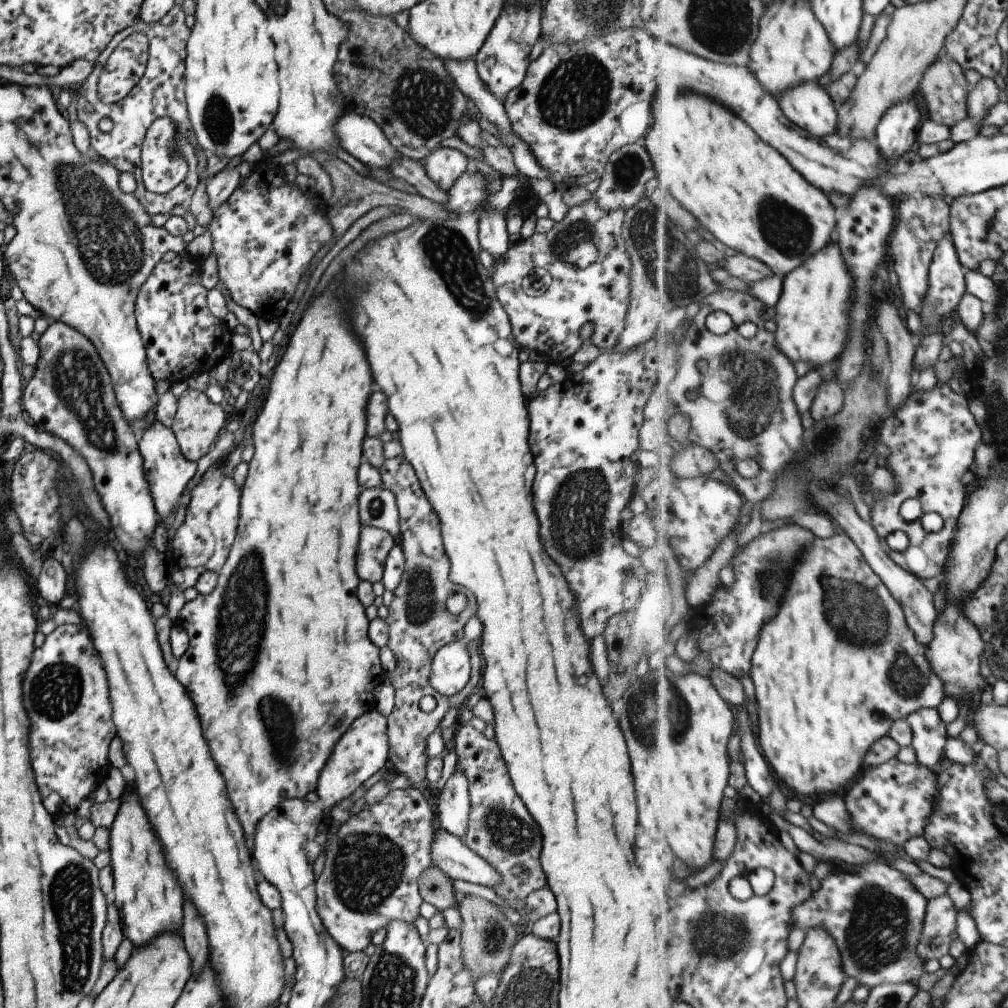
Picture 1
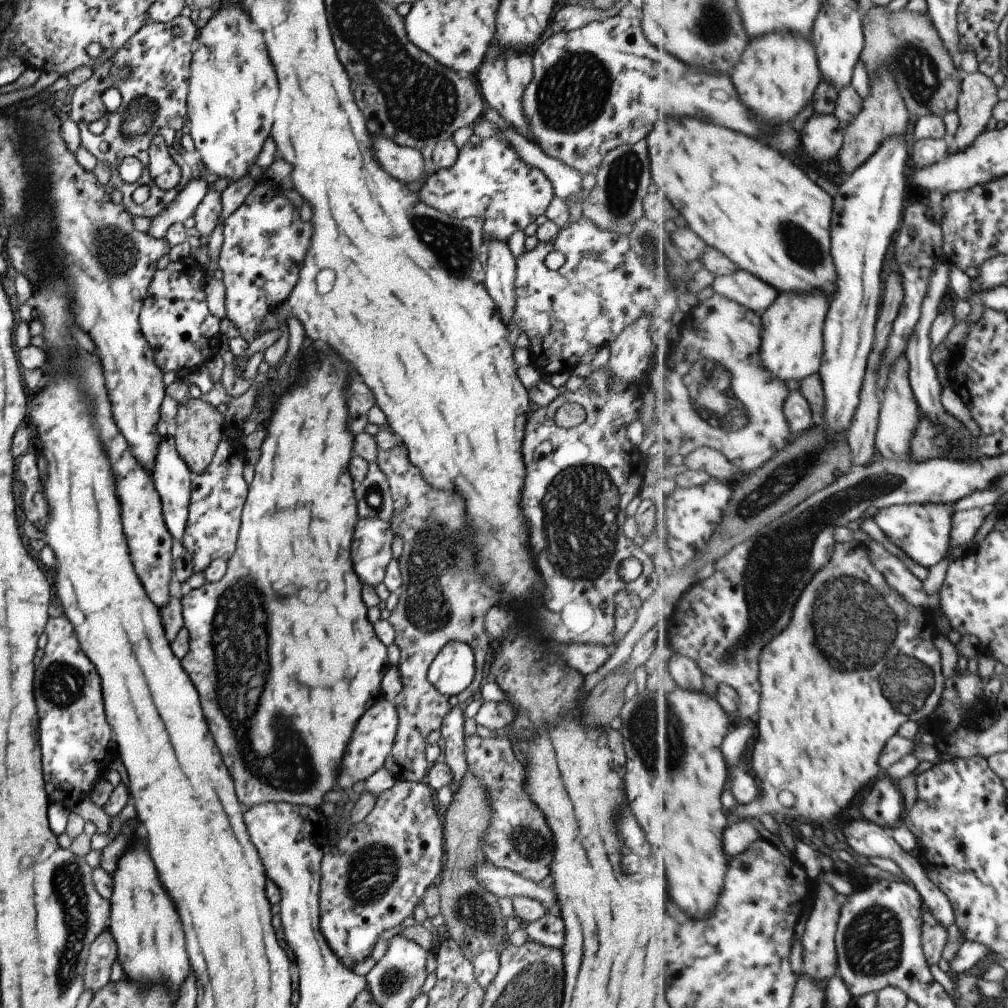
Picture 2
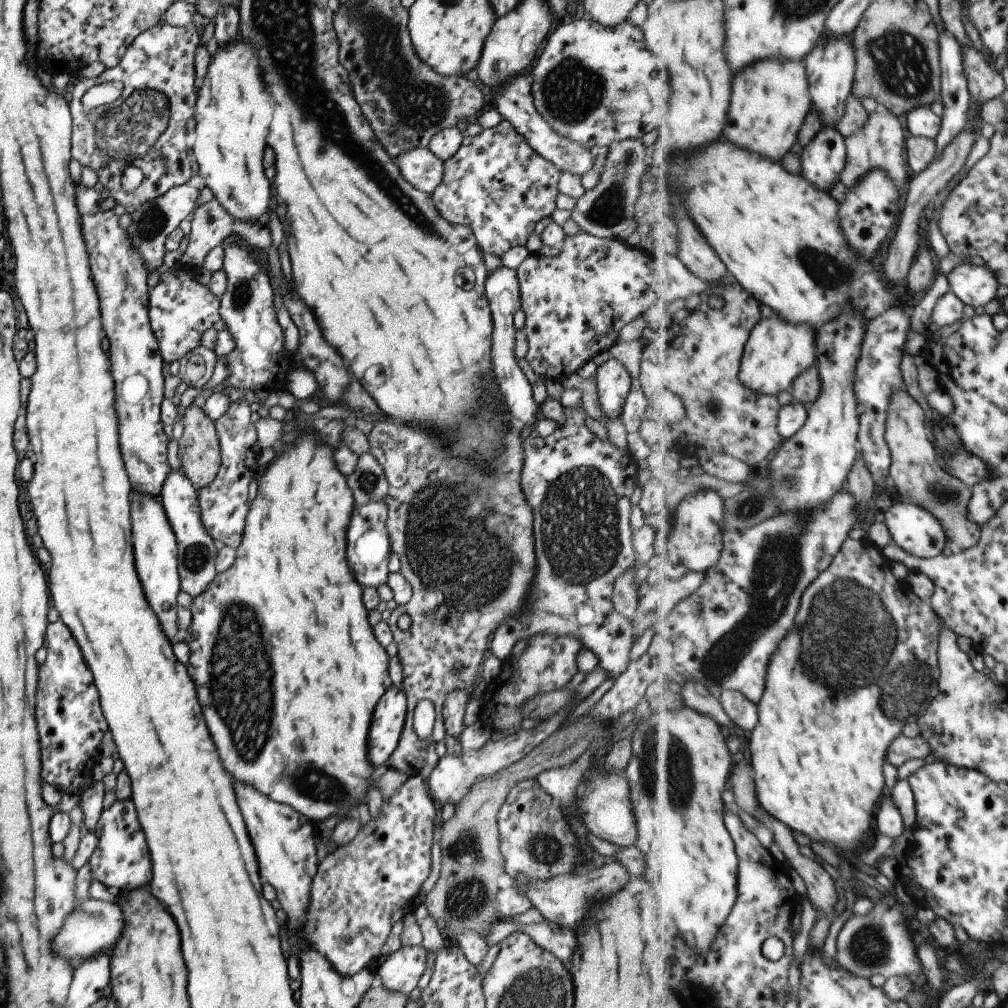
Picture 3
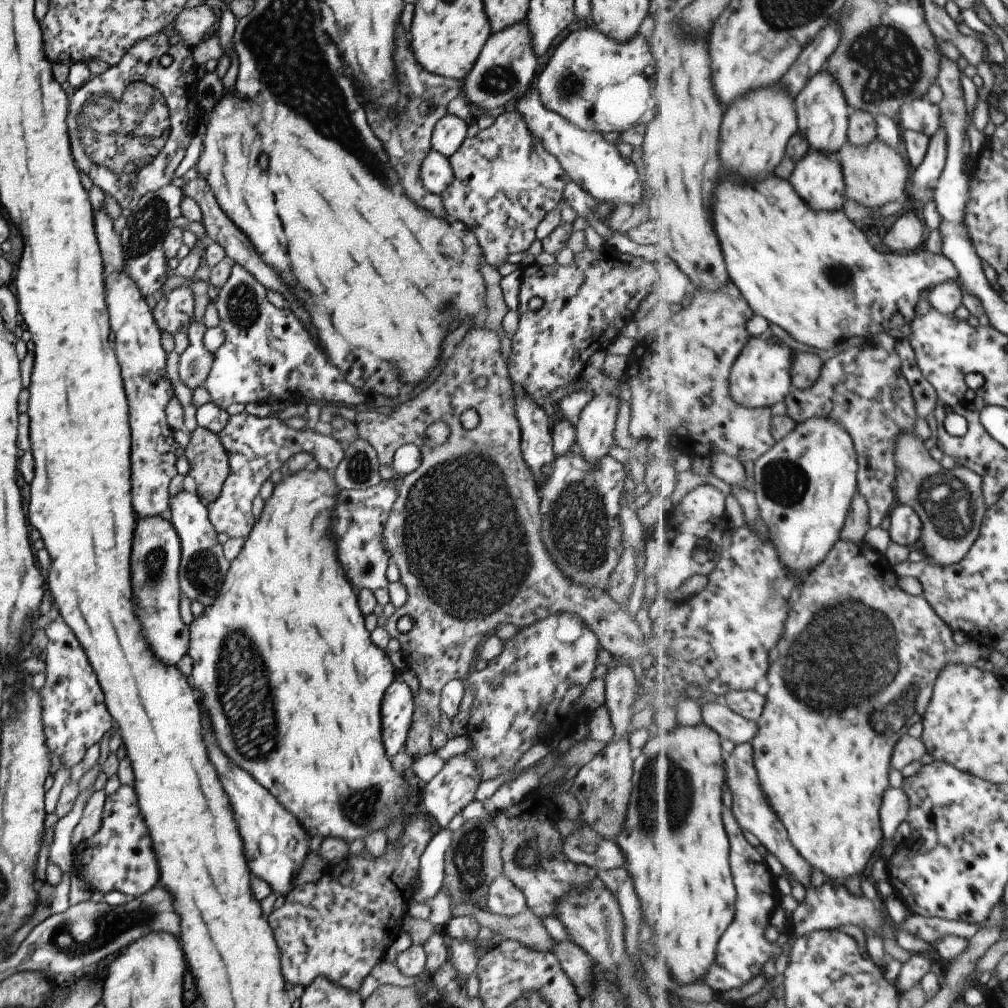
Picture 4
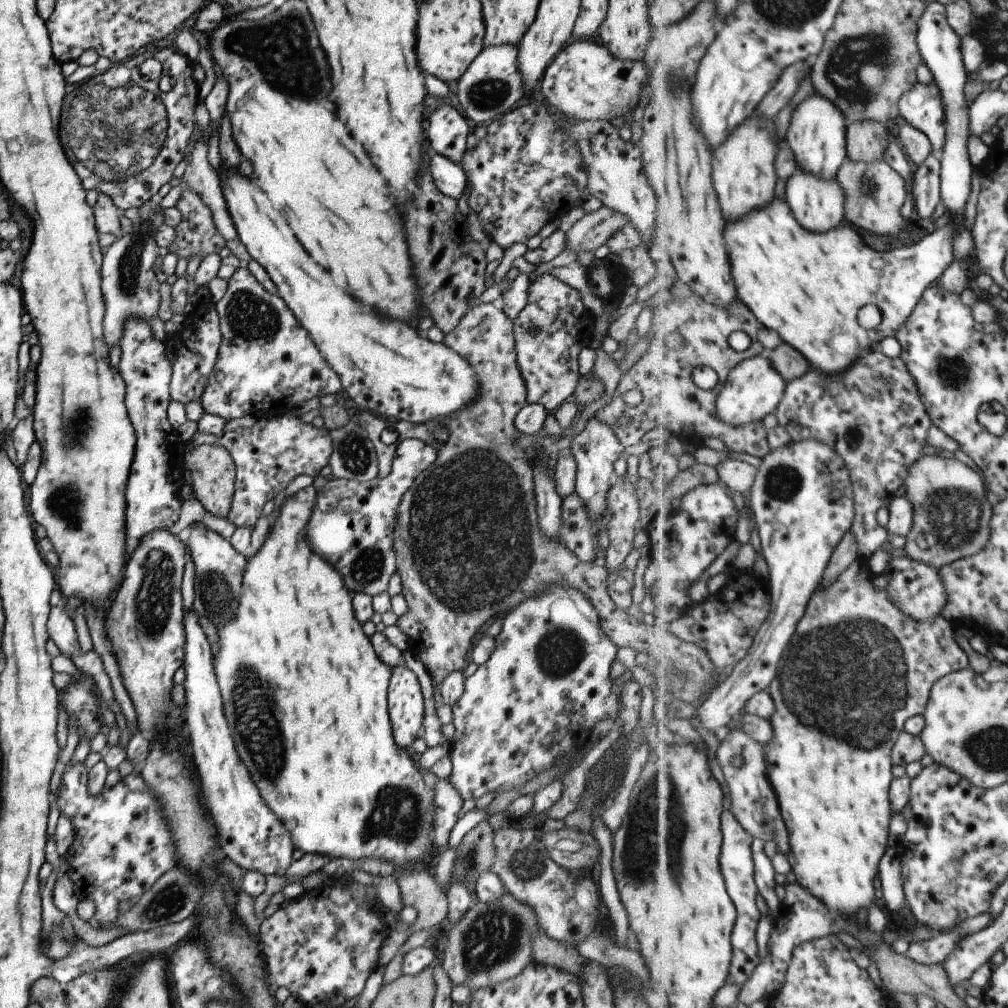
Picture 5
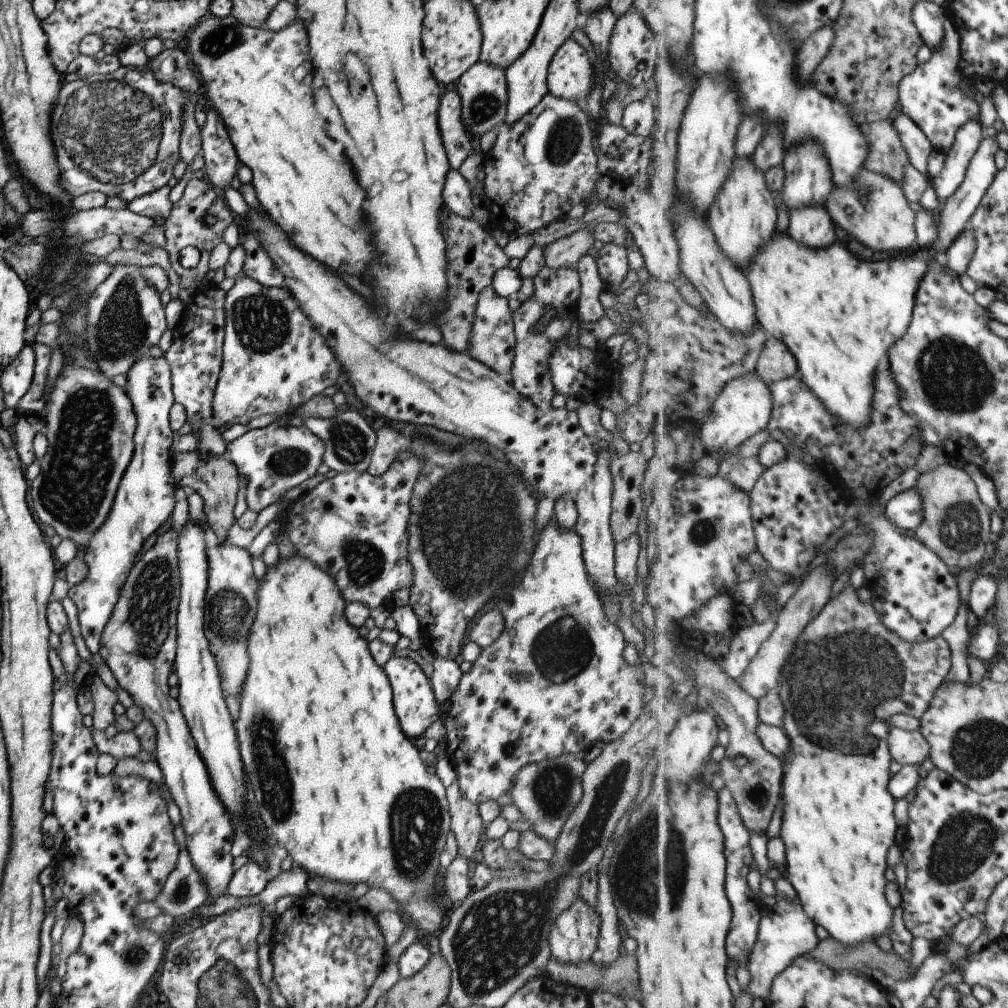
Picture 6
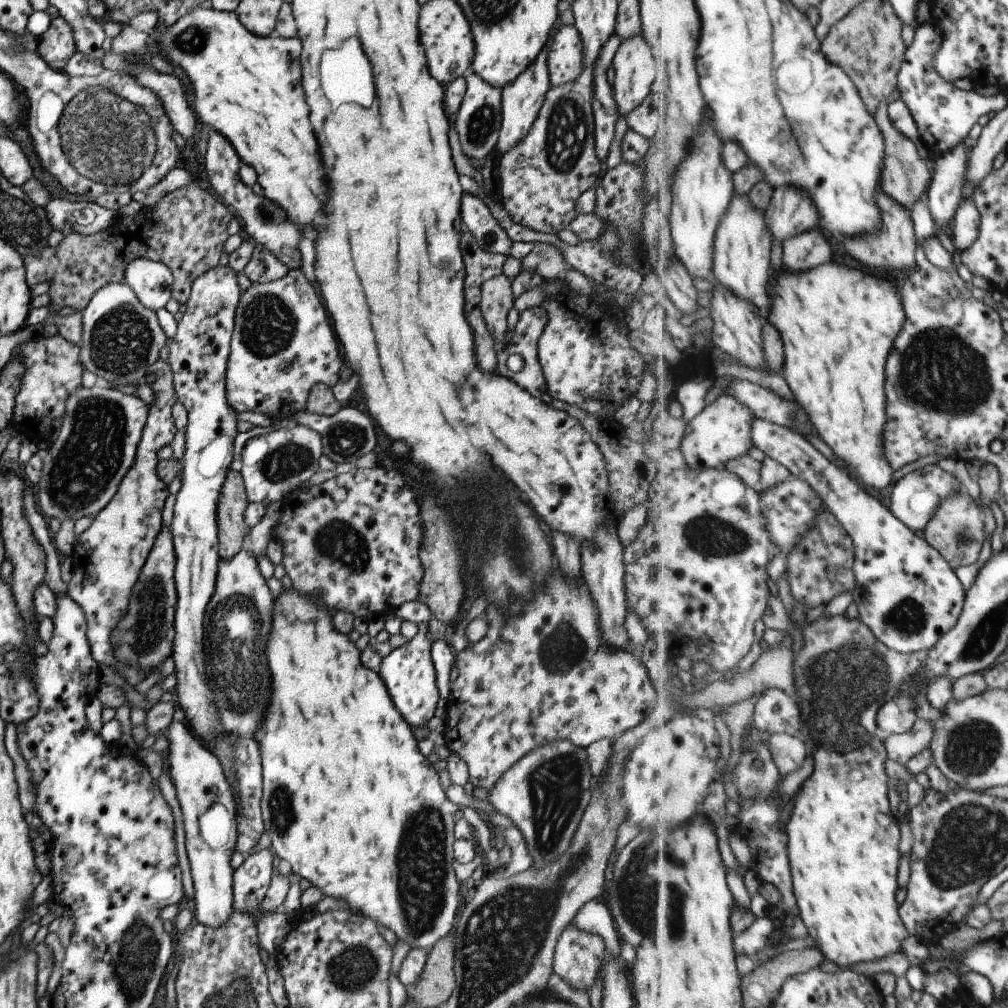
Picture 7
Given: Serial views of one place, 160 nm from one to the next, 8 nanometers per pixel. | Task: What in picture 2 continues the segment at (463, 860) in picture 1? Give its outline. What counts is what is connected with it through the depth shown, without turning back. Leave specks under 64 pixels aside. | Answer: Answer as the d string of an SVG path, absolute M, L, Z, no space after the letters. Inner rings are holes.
M483 861L472 866L472 878L481 884L488 892L491 892L497 899L506 897L528 897L538 899L546 912L556 912L556 897L549 889L542 888L539 883L530 879L522 878L520 875L510 872L508 869L495 867L489 862Z

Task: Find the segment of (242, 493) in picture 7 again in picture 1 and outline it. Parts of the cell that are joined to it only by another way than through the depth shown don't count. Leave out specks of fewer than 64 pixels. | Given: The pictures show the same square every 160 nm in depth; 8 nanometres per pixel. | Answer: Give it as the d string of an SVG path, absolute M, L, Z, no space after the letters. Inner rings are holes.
M187 388L176 399L176 412L170 430L175 436L181 455L191 462L197 462L209 452L217 434L225 427L225 412L219 404L210 402L204 392L197 392Z

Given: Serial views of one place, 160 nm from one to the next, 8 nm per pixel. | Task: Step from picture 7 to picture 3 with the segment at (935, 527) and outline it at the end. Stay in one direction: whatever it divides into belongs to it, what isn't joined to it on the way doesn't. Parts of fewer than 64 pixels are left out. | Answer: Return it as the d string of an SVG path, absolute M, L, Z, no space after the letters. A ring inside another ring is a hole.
M905 387L892 396L888 408L886 440L893 453L890 476L894 480L901 500L918 504L932 512L944 525L949 544L953 551L964 551L980 543L983 526L968 519L971 503L971 488L947 474L942 466L941 454L931 439L931 432L925 422L925 410L907 392Z

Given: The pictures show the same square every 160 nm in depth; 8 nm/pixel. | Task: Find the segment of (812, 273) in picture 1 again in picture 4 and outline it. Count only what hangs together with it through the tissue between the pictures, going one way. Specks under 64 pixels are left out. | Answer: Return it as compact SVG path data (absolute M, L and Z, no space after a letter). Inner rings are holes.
M766 333L749 339L747 346L732 366L730 391L734 401L744 407L772 407L778 402L785 401L793 389L792 372L797 352L789 347L785 348L779 339L767 340L767 337L771 335L768 336Z

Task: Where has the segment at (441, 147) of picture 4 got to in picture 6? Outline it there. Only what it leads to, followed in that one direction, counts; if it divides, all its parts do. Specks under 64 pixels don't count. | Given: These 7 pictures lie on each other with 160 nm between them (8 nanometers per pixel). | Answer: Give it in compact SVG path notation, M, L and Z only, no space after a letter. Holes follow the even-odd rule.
M454 87L444 88L437 108L437 126L449 169L456 169L471 152L469 134L460 117L460 98Z

